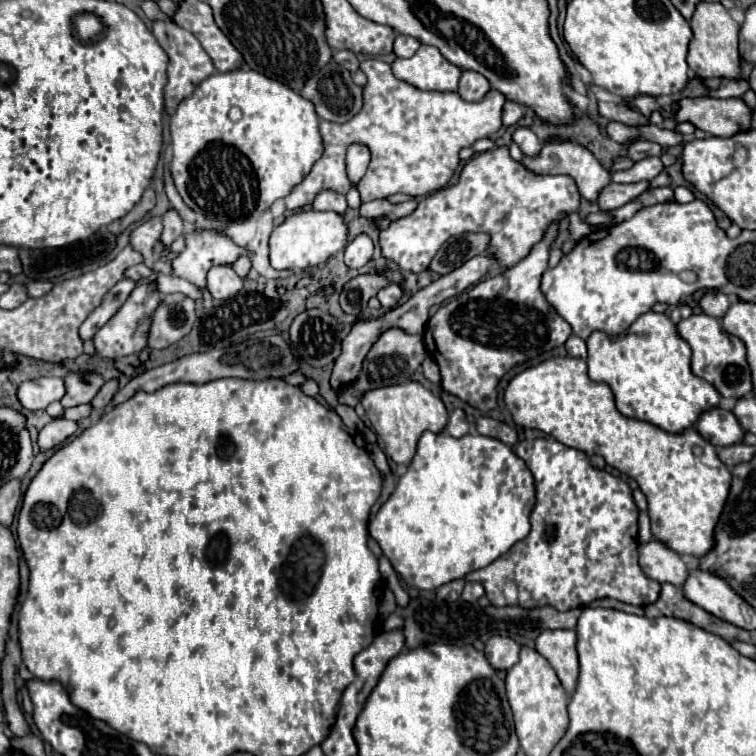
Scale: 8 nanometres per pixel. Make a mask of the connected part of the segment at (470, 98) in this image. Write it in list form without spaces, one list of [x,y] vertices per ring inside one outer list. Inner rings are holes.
[[[464,70],[462,72],[458,94],[466,102],[480,102],[488,92],[490,92],[490,84],[488,84],[488,80],[482,74],[472,72],[472,70]]]

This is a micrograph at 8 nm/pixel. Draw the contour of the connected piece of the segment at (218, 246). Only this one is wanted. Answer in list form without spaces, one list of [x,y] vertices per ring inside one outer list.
[[[190,230],[188,246],[182,254],[172,260],[174,276],[180,276],[198,288],[206,286],[206,272],[218,264],[230,264],[240,254],[248,254],[244,248],[236,246],[222,234],[208,230]]]

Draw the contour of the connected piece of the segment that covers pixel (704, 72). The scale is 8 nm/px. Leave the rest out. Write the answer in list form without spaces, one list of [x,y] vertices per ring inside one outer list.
[[[700,2],[692,20],[692,42],[688,50],[688,66],[690,70],[706,80],[706,78],[738,78],[742,72],[742,56],[738,52],[738,32],[740,24],[732,20],[728,10],[722,4],[706,4]]]

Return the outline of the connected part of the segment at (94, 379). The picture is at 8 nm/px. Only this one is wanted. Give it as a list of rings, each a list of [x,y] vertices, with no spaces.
[[[74,372],[68,374],[64,382],[66,382],[66,396],[60,400],[64,408],[90,404],[104,384],[104,380],[98,374],[74,374]]]

